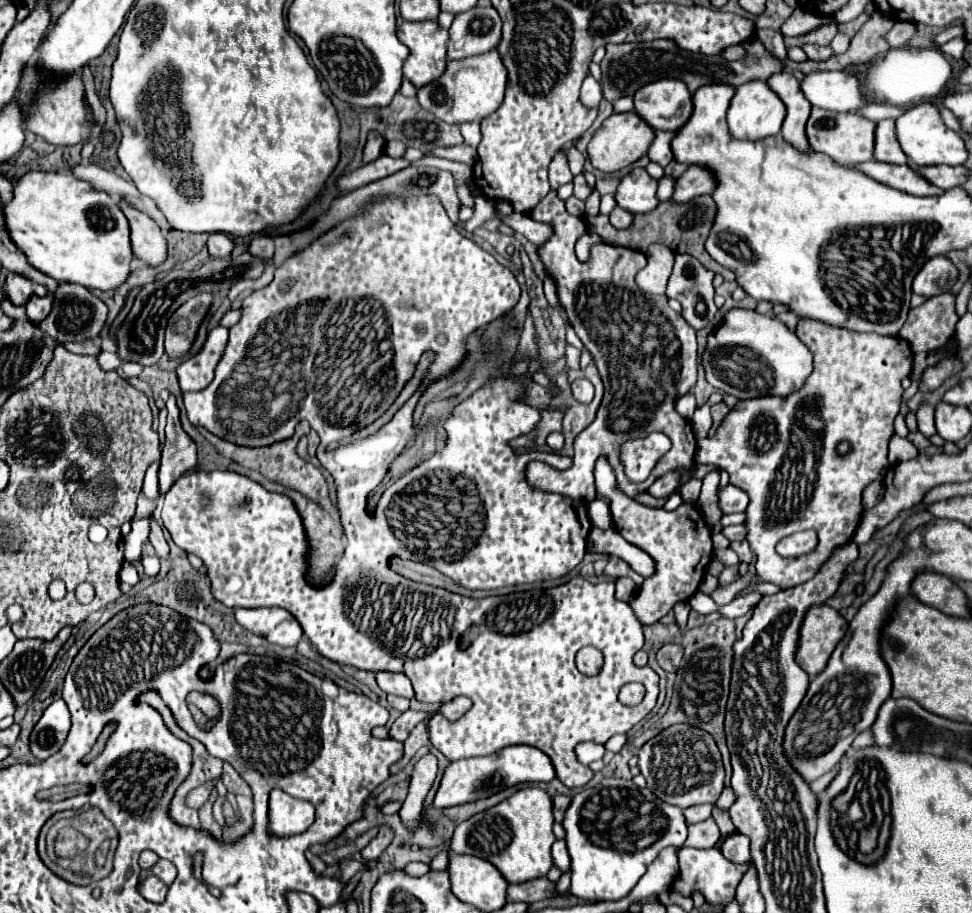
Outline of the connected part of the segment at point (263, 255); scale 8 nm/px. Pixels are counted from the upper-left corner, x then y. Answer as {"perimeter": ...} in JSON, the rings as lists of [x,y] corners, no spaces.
{"perimeter":[[[257,235],[257,237],[253,237],[253,241],[249,243],[247,251],[249,251],[251,255],[259,257],[259,259],[269,261],[269,259],[273,259],[273,253],[275,253],[273,239],[271,239],[271,237],[261,237],[261,235]]]}

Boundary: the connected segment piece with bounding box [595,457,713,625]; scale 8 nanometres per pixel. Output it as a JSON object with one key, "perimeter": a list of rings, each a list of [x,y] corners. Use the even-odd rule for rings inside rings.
{"perimeter":[[[601,457],[599,463],[595,465],[595,485],[597,485],[597,493],[611,501],[611,515],[613,515],[615,529],[629,543],[647,551],[657,563],[655,575],[643,581],[641,591],[631,601],[631,607],[643,625],[657,623],[663,615],[667,615],[673,609],[673,605],[677,601],[685,601],[697,591],[697,587],[705,575],[705,569],[713,557],[713,543],[709,537],[709,529],[703,523],[703,517],[697,511],[695,503],[691,503],[691,501],[683,503],[675,511],[665,511],[665,509],[645,507],[645,505],[637,503],[635,499],[627,497],[617,487],[615,473],[613,473],[613,467],[609,465],[607,457]]]}

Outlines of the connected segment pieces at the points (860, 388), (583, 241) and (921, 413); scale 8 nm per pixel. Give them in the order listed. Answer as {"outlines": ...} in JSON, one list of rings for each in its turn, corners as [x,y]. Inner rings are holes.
{"outlines":[[[[799,317],[795,335],[813,353],[813,373],[807,377],[803,389],[787,397],[755,397],[737,401],[717,433],[697,441],[695,451],[695,463],[709,463],[725,469],[729,473],[729,483],[749,493],[751,503],[745,511],[745,527],[747,541],[757,555],[757,575],[781,589],[809,581],[835,549],[851,541],[863,515],[865,487],[875,479],[883,479],[889,469],[887,443],[893,435],[893,419],[901,405],[901,379],[909,377],[913,369],[913,353],[907,341],[899,337],[855,333],[851,329],[831,327],[823,321],[805,317]],[[841,441],[851,441],[853,445],[853,451],[845,457],[835,453],[835,447]],[[803,529],[817,531],[817,547],[805,557],[779,557],[775,551],[777,541]]],[[[587,229],[585,235],[581,235],[575,243],[575,255],[579,261],[587,261],[589,259],[589,253],[591,253],[591,247],[601,243],[601,237],[597,233],[593,233],[591,229]]],[[[921,403],[919,409],[917,409],[917,427],[919,431],[925,435],[925,437],[931,437],[935,435],[935,421],[933,421],[933,405],[929,403]]]]}

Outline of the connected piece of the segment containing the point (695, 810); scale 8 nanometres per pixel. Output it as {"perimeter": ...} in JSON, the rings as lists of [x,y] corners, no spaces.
{"perimeter":[[[699,804],[684,810],[687,825],[695,824],[712,816],[712,804]]]}

